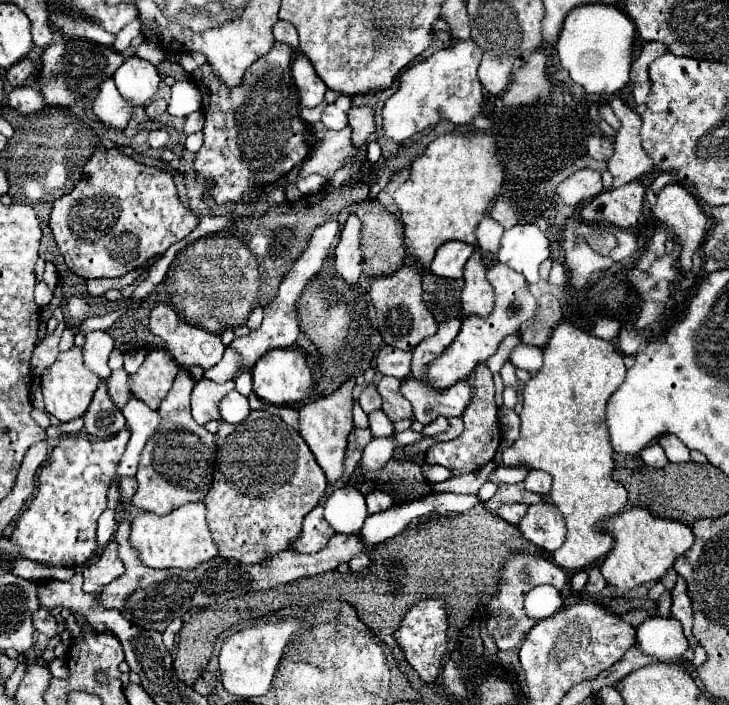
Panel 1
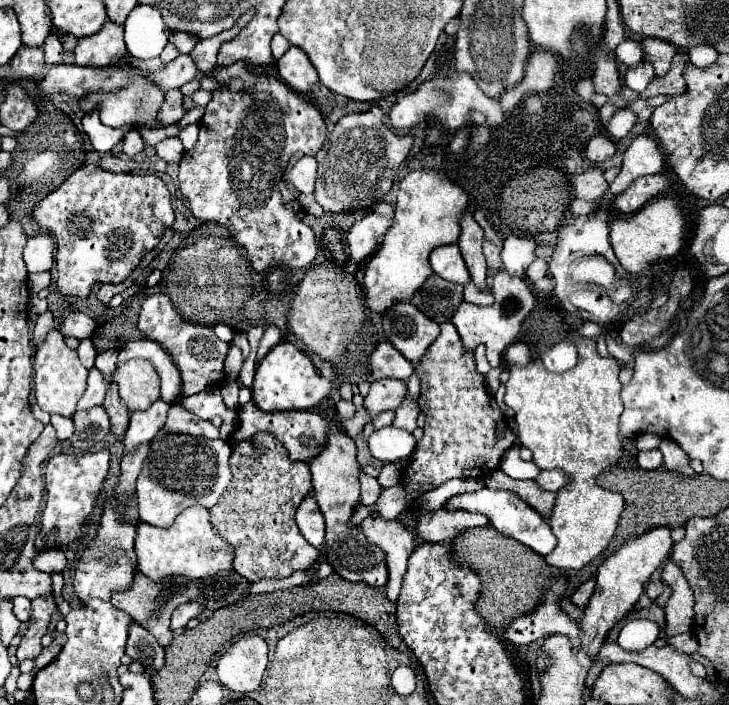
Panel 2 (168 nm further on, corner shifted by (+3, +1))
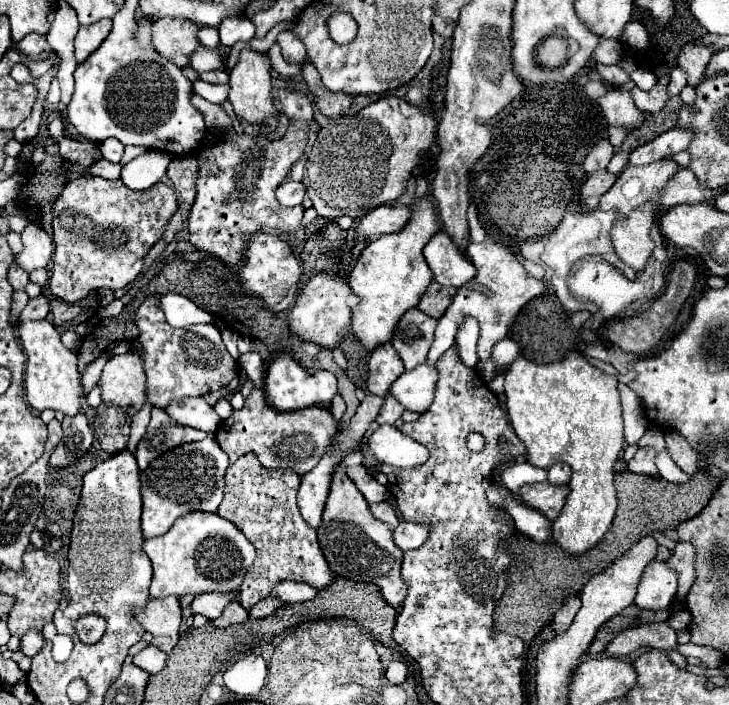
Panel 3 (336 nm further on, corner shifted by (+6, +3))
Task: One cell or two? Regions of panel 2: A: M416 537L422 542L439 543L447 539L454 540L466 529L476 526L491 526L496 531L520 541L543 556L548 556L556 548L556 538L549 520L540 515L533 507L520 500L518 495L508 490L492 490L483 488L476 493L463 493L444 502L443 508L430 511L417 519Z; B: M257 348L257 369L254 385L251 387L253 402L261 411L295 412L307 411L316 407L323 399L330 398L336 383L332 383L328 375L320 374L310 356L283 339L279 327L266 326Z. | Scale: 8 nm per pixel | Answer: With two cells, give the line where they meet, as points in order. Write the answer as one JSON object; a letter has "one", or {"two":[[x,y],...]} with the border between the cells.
{"A":{"two":[[443,509],[462,509],[483,514],[490,525]]},"B":{"two":[[283,340],[270,351],[258,364]]}}

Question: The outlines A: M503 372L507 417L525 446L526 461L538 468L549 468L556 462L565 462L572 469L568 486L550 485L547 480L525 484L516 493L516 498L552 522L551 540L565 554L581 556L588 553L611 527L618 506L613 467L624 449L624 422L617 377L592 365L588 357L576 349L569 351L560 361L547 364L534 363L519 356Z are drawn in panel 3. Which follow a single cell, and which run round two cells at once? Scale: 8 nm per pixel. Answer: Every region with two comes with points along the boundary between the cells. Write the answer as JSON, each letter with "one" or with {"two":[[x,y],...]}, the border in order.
{"A":{"two":[[568,485],[569,490],[566,494],[564,505],[552,522]]}}

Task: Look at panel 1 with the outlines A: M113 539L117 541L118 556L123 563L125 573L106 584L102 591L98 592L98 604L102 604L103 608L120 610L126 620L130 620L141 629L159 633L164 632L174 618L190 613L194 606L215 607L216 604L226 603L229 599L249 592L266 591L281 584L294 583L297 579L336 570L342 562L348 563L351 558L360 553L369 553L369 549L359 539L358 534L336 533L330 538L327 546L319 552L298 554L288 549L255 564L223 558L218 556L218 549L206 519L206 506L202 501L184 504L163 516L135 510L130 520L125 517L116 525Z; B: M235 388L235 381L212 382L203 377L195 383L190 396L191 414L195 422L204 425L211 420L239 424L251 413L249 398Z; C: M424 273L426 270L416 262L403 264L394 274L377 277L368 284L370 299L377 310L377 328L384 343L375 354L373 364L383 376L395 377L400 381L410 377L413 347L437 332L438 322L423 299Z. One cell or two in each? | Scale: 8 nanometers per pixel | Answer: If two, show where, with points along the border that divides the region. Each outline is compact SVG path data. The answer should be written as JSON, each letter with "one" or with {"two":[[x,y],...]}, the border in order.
{"A":{"two":[[129,520],[128,543],[137,553],[137,557],[148,567],[191,568],[217,555]]},"B":{"two":[[233,390],[231,389],[218,403],[218,412],[222,419]]},"C":{"two":[[383,344],[397,347],[411,351]]}}

